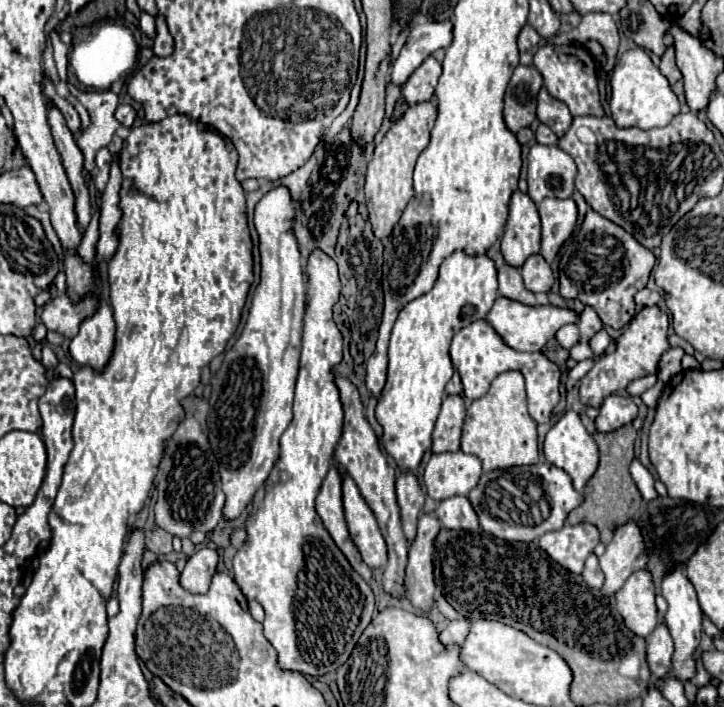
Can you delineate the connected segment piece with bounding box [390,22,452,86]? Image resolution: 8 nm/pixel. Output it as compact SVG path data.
M424 22L416 24L400 50L398 58L392 62L390 82L394 86L404 86L412 72L438 48L446 48L452 42L452 22Z

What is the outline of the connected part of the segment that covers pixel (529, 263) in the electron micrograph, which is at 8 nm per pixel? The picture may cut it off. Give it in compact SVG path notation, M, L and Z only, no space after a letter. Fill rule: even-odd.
M540 254L530 256L524 262L524 266L520 268L520 272L522 272L522 278L524 278L524 286L534 294L536 292L548 292L554 284L552 268Z

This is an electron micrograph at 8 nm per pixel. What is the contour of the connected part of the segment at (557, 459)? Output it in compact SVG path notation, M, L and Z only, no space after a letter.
M568 410L546 434L544 438L544 456L550 464L562 468L572 478L572 484L578 492L582 492L584 484L590 480L590 476L598 468L598 446L594 438L586 432L584 424L580 422L580 416L574 410Z

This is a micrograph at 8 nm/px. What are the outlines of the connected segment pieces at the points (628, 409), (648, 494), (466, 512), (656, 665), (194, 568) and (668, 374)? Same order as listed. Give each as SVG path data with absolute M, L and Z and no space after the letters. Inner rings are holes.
M608 396L604 404L600 406L600 414L596 418L598 432L614 432L630 422L634 422L638 416L638 406L630 398L622 396Z
M638 460L632 462L630 474L632 474L632 478L634 478L634 482L636 482L636 486L638 486L642 498L644 498L646 502L658 498L658 492L656 492L656 488L654 488L654 478L652 478L652 474L650 474Z
M452 496L438 504L436 516L444 528L450 530L476 530L478 516L466 496Z
M660 624L648 638L648 664L654 678L662 678L672 670L672 654L674 654L672 636L668 628Z
M200 548L198 552L194 552L182 574L180 574L180 586L192 594L204 594L210 588L212 576L216 574L216 566L218 566L218 554L212 548Z
M670 348L670 350L664 352L664 356L660 358L658 378L660 378L664 384L682 370L682 366L680 366L682 356L684 356L684 350L682 350L682 348Z

